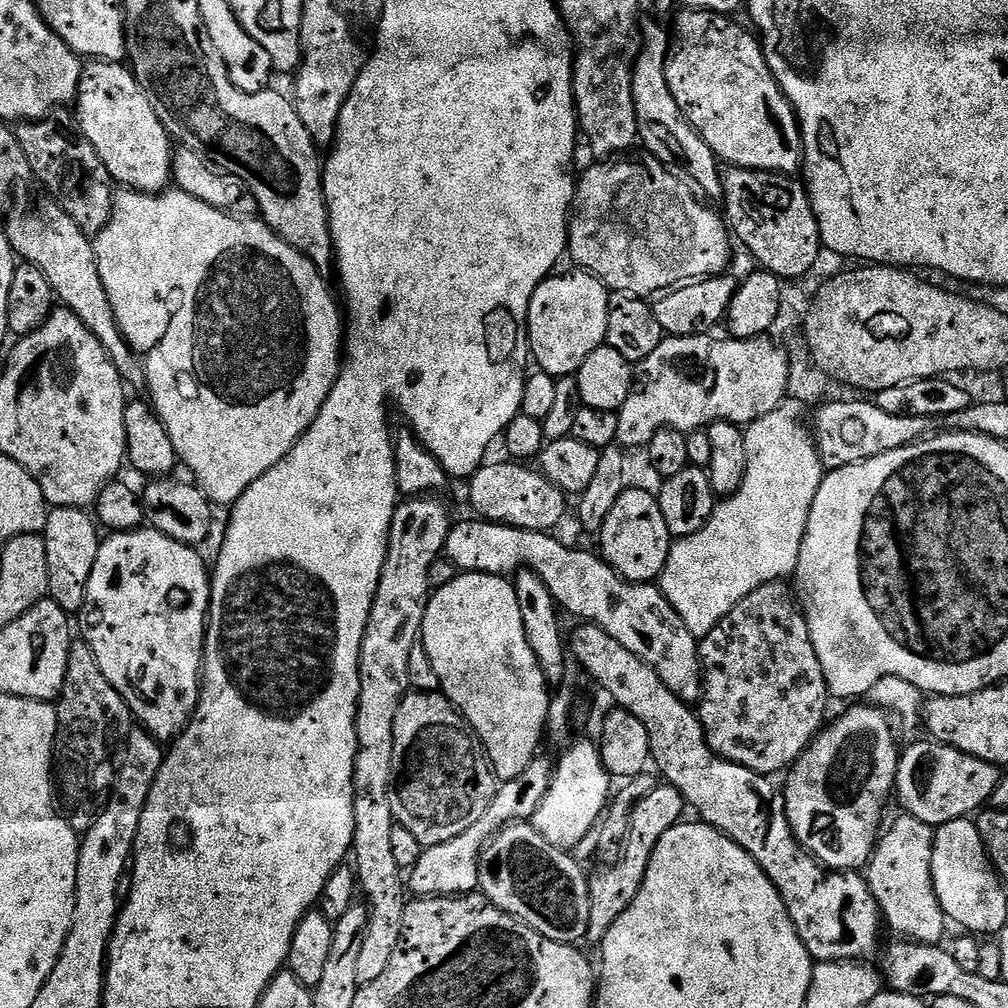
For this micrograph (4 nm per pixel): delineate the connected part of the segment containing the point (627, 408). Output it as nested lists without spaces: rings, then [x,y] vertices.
[[[712,334],[668,336],[660,343],[658,350],[650,354],[650,358],[635,365],[632,389],[618,413],[616,438],[621,448],[643,449],[650,438],[654,438],[654,434],[658,434],[658,430],[663,428],[673,428],[687,434],[707,429],[708,425],[719,420],[747,426],[784,403],[788,396],[789,353],[785,350],[783,352],[775,339],[715,340],[714,337]]]

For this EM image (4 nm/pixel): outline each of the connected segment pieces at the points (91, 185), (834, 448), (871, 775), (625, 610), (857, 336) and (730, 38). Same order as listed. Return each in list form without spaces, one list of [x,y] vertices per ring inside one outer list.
[[[56,118],[21,123],[15,133],[33,177],[44,183],[45,190],[52,195],[49,197],[78,222],[86,235],[96,237],[112,216],[114,199],[114,181],[102,158],[98,158],[98,150],[79,131],[63,128]]]
[[[862,399],[858,402],[837,404],[822,404],[815,409],[816,428],[814,424],[814,439],[816,449],[820,451],[820,460],[823,462],[825,469],[841,468],[842,466],[850,466],[857,464],[863,460],[874,458],[883,452],[890,450],[898,450],[916,443],[917,440],[923,440],[933,434],[941,431],[941,421],[934,416],[926,418],[918,418],[917,416],[895,416],[894,414],[886,414],[886,410],[882,410],[874,402]]]
[[[860,702],[857,708],[852,708],[849,712],[844,712],[836,721],[829,723],[827,727],[821,731],[820,735],[808,745],[808,749],[800,755],[799,760],[792,765],[787,773],[788,785],[783,785],[782,795],[784,805],[786,806],[786,818],[790,822],[792,832],[796,836],[796,840],[802,845],[811,856],[815,856],[825,868],[829,870],[860,870],[867,865],[872,859],[872,853],[876,850],[876,841],[882,832],[884,820],[884,807],[888,804],[888,799],[893,799],[894,789],[896,787],[896,771],[900,765],[901,745],[896,745],[896,736],[892,733],[892,724],[889,713],[878,707],[873,707],[869,703]]]
[[[471,518],[453,523],[450,534],[444,543],[443,555],[461,572],[485,572],[495,576],[511,577],[521,570],[531,570],[546,582],[546,590],[556,599],[557,605],[565,613],[577,616],[577,621],[597,624],[614,642],[626,646],[630,654],[642,658],[666,682],[668,689],[683,700],[685,704],[692,706],[699,701],[702,695],[702,673],[700,670],[700,650],[698,638],[686,630],[686,622],[678,618],[678,610],[670,606],[670,602],[660,593],[655,583],[633,584],[631,580],[618,575],[608,561],[601,558],[595,551],[583,552],[580,548],[571,548],[563,544],[552,532],[535,532],[534,530],[522,530],[512,528],[508,524],[494,524],[490,520]]]
[[[856,266],[853,272],[844,270],[834,275],[816,293],[804,320],[802,336],[804,334],[808,339],[807,354],[830,378],[856,387],[864,394],[890,390],[914,380],[944,378],[952,374],[948,372],[971,371],[974,358],[970,356],[970,346],[962,344],[958,348],[958,344],[952,344],[970,342],[968,334],[964,334],[964,340],[958,338],[958,322],[954,322],[960,320],[962,312],[966,312],[966,302],[960,302],[960,294],[955,291],[935,288],[916,276],[919,275],[891,266]]]
[[[680,10],[675,16],[676,21],[670,24],[666,82],[670,82],[674,102],[678,102],[682,114],[692,123],[706,146],[710,146],[717,161],[733,168],[749,168],[759,172],[799,173],[804,159],[800,121],[796,119],[792,103],[770,70],[761,41],[753,33],[752,37],[742,25],[735,24],[732,21],[735,19],[728,14]]]

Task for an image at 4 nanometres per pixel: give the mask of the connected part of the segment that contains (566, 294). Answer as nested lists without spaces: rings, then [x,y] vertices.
[[[583,270],[561,271],[543,280],[534,290],[528,307],[528,347],[535,367],[541,372],[557,378],[575,376],[576,371],[594,354],[594,350],[606,344],[606,314],[608,313],[609,291],[596,276]]]

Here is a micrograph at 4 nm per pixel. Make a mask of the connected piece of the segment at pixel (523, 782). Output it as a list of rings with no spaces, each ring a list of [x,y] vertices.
[[[537,758],[518,774],[518,778],[503,781],[497,787],[490,806],[486,806],[486,814],[470,826],[458,838],[450,838],[450,842],[442,842],[438,846],[425,848],[416,865],[410,869],[406,884],[411,895],[416,898],[425,896],[466,896],[475,893],[480,886],[480,853],[485,844],[500,832],[507,824],[531,821],[538,810],[542,798],[550,790],[550,782],[554,771],[553,761]]]

